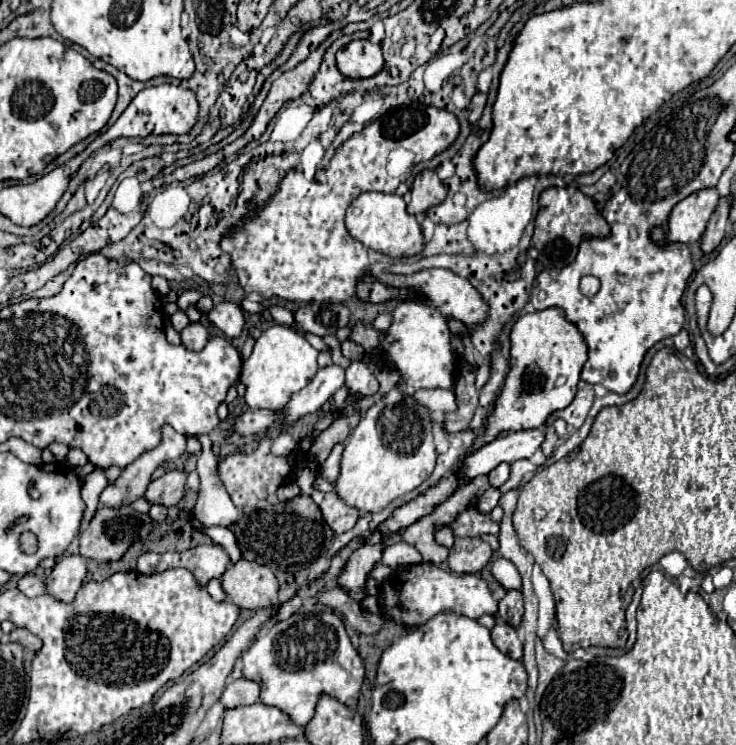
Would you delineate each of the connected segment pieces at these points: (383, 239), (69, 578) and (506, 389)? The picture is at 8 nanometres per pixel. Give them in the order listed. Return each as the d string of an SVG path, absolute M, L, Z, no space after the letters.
M362 193L346 213L346 229L364 247L392 257L414 257L424 249L422 229L414 215L408 215L406 201L400 195Z
M80 555L62 557L56 561L52 573L46 577L46 593L62 603L72 603L84 577L88 561Z
M550 307L524 313L514 323L510 341L510 355L514 357L514 365L504 381L500 395L496 397L492 413L486 419L486 433L476 439L476 443L470 447L470 453L496 439L498 433L542 427L550 413L568 407L576 395L576 385L580 381L580 371L586 363L588 351L584 347L582 335L576 331L576 327L572 327L572 323L564 319L560 309Z

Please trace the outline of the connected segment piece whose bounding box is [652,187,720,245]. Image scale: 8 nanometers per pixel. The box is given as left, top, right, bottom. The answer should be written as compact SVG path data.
M716 187L700 189L686 199L682 199L670 213L668 229L654 229L652 239L662 241L680 241L680 243L698 243L714 209L718 207L720 193Z

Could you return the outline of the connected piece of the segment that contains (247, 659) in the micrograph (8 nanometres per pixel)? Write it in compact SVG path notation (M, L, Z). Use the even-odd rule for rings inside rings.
M294 613L288 619L266 627L252 647L242 653L244 679L260 685L260 703L278 707L294 725L304 727L312 717L322 695L338 699L356 709L364 681L364 661L352 647L344 623L334 613ZM282 653L298 653L294 665L282 663Z

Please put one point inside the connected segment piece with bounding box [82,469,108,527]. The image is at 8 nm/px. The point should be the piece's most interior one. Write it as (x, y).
(93, 485)

